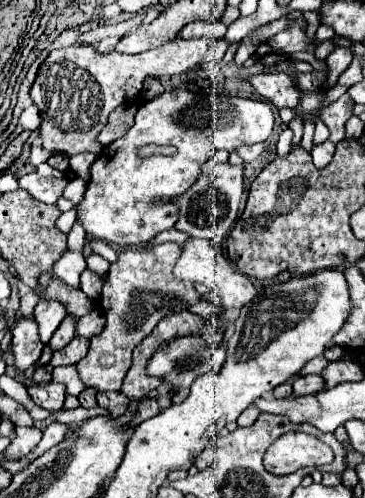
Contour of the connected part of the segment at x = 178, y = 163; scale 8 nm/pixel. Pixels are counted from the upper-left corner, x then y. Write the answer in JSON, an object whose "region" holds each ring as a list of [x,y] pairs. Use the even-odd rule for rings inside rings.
{"region":[[[174,89],[164,91],[158,97],[146,101],[136,111],[136,121],[130,127],[130,131],[110,143],[102,155],[92,163],[92,177],[86,187],[86,195],[78,205],[78,221],[92,239],[100,239],[106,243],[132,247],[132,245],[144,245],[158,233],[172,229],[178,219],[178,207],[170,205],[170,197],[178,197],[194,181],[198,179],[198,173],[202,171],[202,165],[212,157],[216,149],[234,151],[242,145],[254,145],[260,141],[266,141],[274,127],[274,115],[272,105],[266,101],[256,99],[242,99],[242,97],[226,97],[226,95],[200,95],[188,89]],[[142,145],[174,145],[178,153],[174,157],[136,157],[134,151]]]}

